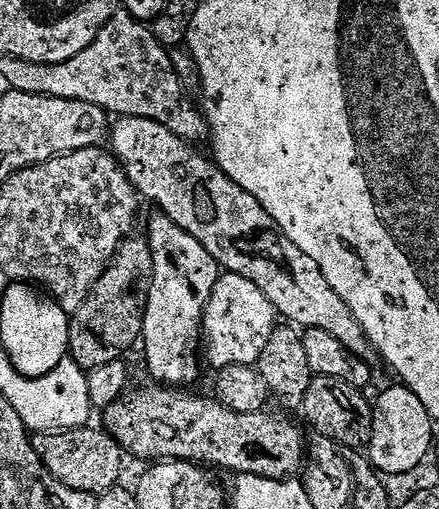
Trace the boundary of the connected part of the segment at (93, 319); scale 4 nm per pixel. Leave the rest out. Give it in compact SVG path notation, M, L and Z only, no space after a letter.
M129 234L122 242L105 273L93 284L85 301L70 317L71 343L69 356L84 370L96 370L115 360L123 360L131 347L138 345L143 337L145 310L148 306L148 292L152 286L153 254L146 235Z

